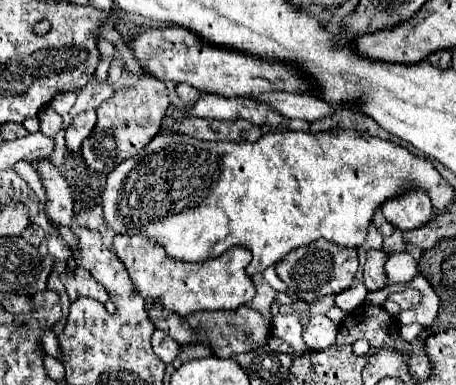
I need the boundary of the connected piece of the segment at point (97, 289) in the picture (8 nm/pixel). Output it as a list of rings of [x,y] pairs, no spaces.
[[[77,268],[75,272],[65,270],[61,274],[61,282],[65,284],[67,294],[69,294],[71,300],[77,300],[81,296],[89,296],[89,298],[99,300],[103,304],[109,300],[107,290],[103,286],[99,286],[99,282],[85,268]]]

